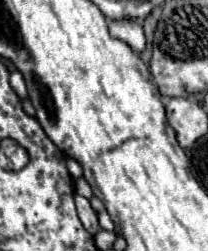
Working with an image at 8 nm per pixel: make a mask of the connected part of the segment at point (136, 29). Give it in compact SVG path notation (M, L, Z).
M121 18L121 20L109 20L109 32L111 36L127 42L135 52L141 52L145 48L145 34L137 20L133 18Z

